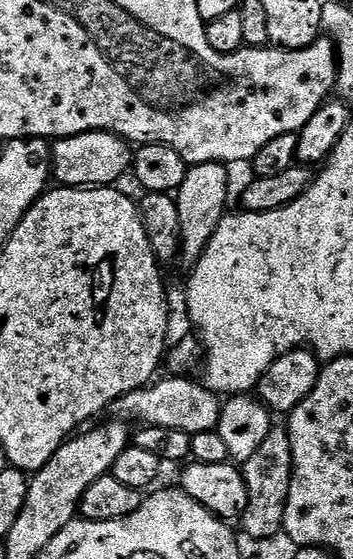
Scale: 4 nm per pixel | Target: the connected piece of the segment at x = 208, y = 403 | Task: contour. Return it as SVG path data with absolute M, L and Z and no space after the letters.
M169 376L161 382L155 381L141 390L133 390L120 400L121 417L126 420L135 418L146 426L159 426L176 432L196 435L200 432L217 429L219 416L222 415L221 399L201 381L193 382L190 376Z

